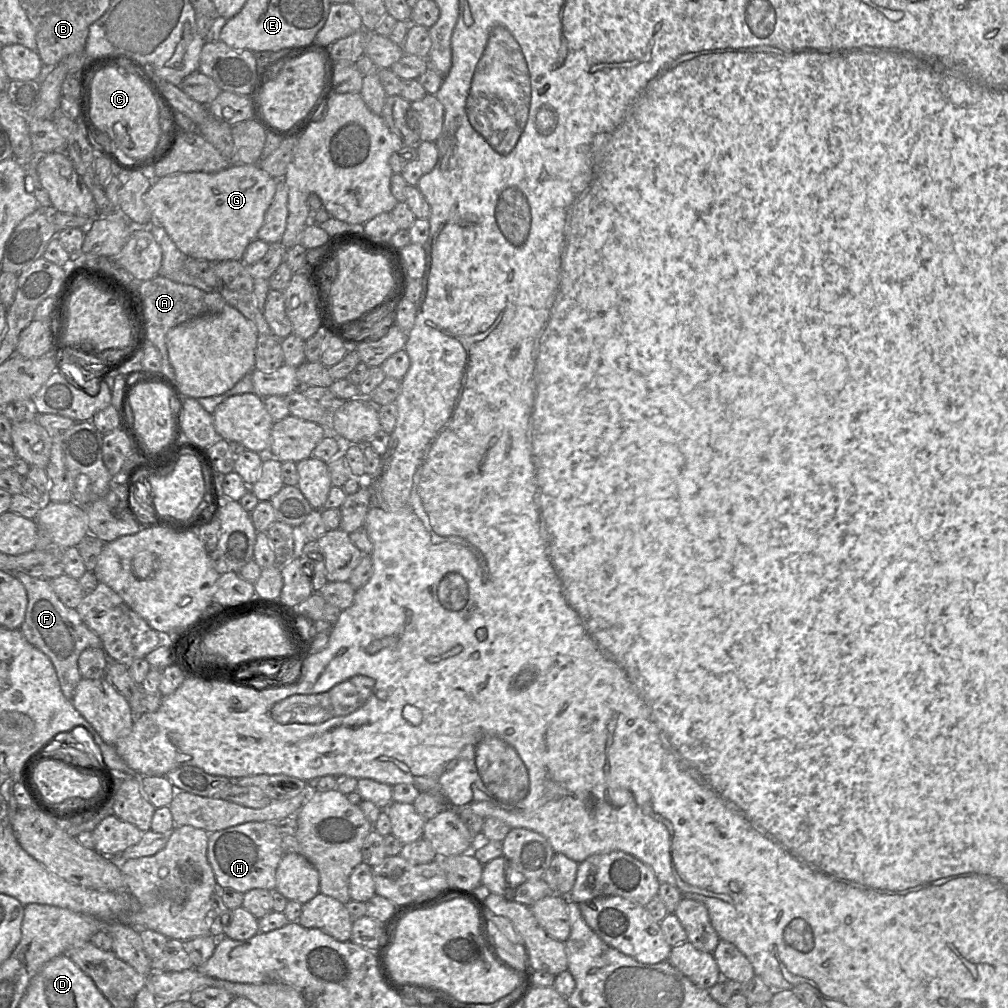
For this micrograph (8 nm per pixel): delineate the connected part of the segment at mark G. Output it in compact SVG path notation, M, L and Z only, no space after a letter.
M233 163L217 173L174 173L155 179L144 194L143 201L152 213L154 223L161 225L178 249L187 257L212 262L241 261L248 245L257 239L266 211L274 198L277 179L262 170L258 164Z

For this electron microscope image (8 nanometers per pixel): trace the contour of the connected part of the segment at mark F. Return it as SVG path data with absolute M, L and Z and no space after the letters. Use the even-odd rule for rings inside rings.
M24 572L14 574L24 585L27 592L27 609L25 619L20 626L20 630L31 645L49 657L55 667L64 696L68 700L72 701L76 686L82 679L78 668L78 658L87 648L102 648L102 641L99 636L83 622L76 609L69 608L61 602L51 586L51 580L46 579L45 577L32 577Z

